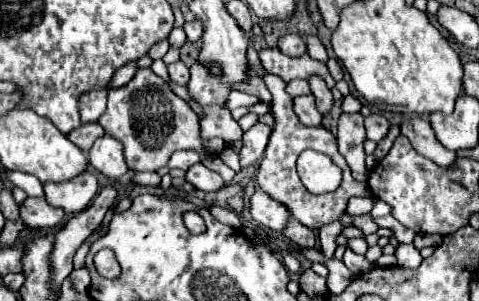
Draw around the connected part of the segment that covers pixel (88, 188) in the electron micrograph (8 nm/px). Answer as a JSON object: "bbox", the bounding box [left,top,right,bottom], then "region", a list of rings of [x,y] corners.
{"bbox":[45,172,99,214],"region":[[[83,172],[73,182],[45,184],[45,198],[51,206],[65,210],[67,214],[83,212],[99,192],[99,182],[93,172]]]}

